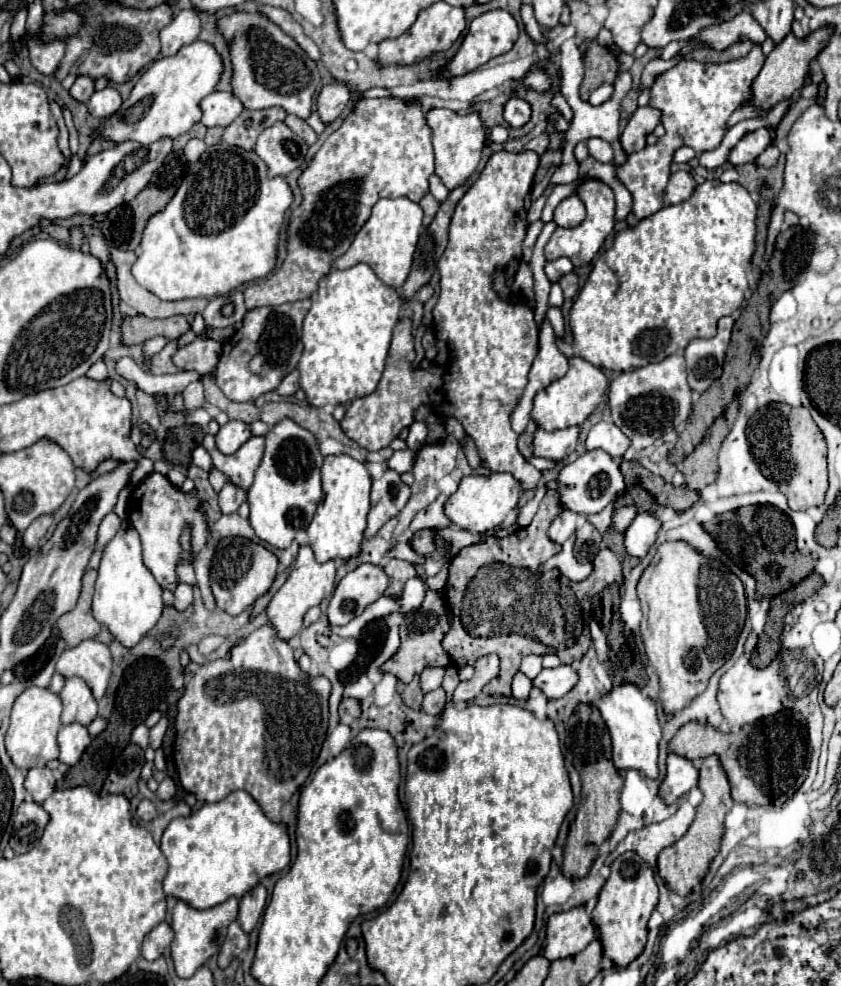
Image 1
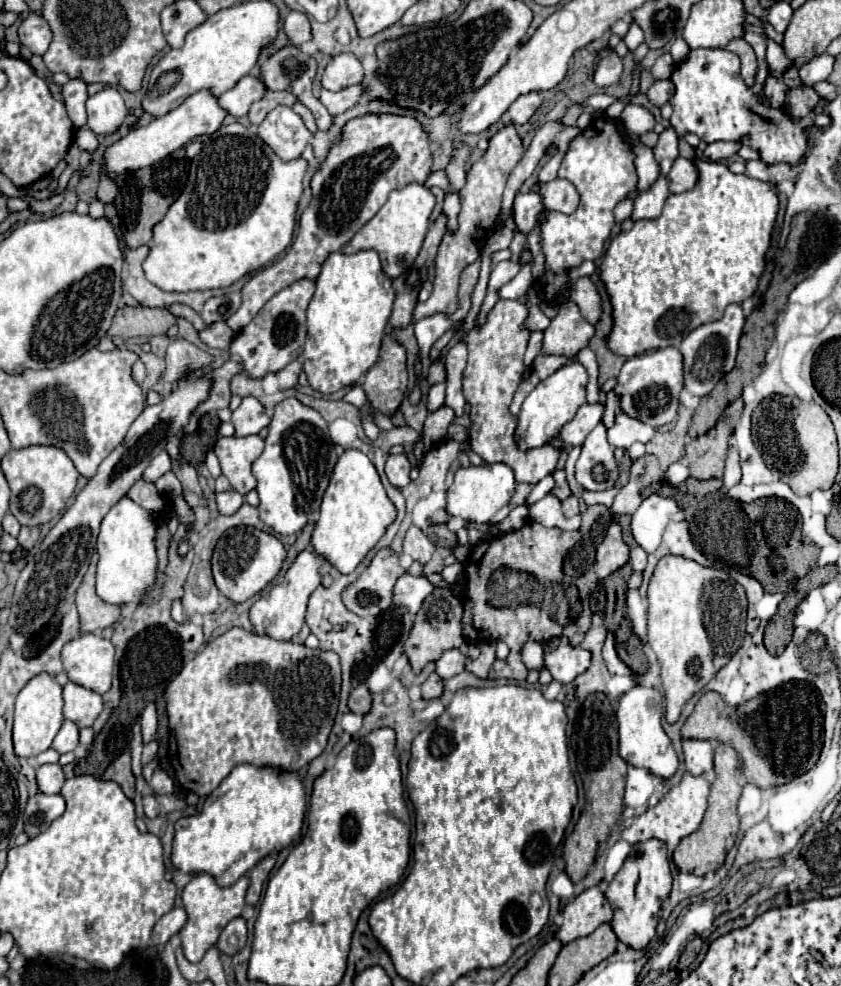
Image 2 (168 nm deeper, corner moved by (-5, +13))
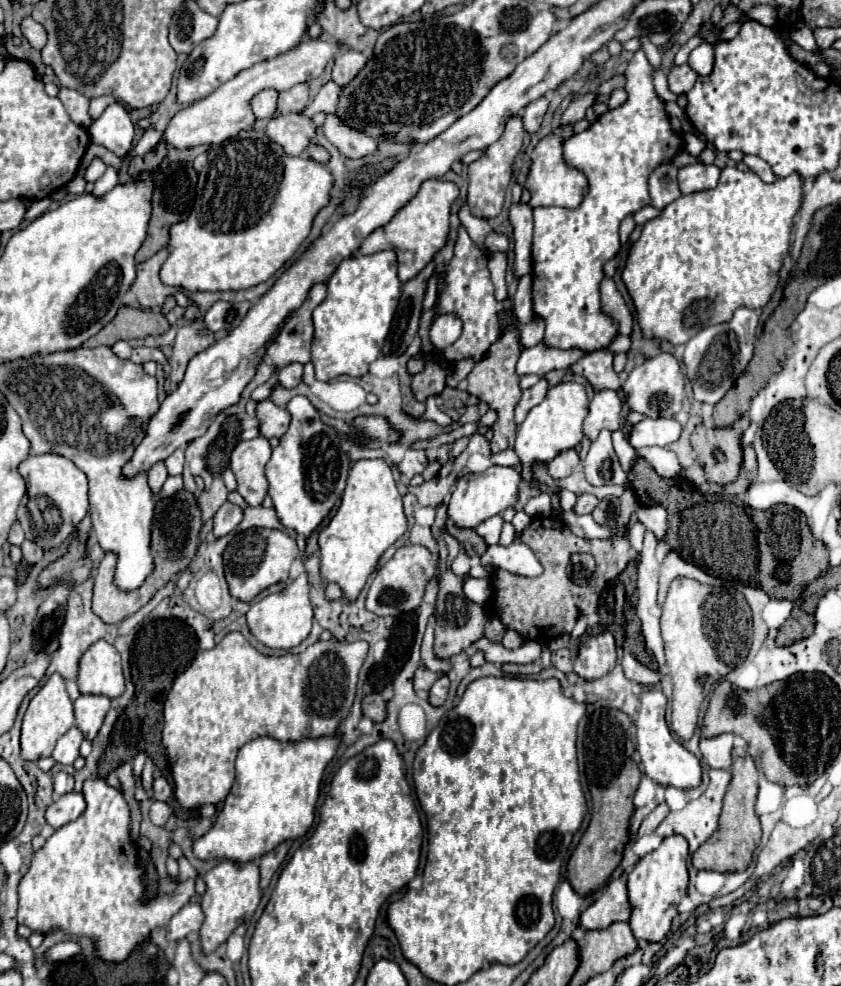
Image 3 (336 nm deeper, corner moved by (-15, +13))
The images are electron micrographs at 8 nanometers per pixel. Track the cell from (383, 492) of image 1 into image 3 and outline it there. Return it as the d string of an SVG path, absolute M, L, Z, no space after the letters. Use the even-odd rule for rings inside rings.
M408 448L402 462L398 464L398 470L406 476L406 478L412 478L416 474L422 474L424 468L428 464L428 454L424 450L412 450Z

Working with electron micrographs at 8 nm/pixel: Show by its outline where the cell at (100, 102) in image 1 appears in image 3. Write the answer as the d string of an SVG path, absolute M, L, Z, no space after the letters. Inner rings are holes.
M112 102L104 110L104 114L92 122L88 132L94 144L108 148L122 158L132 148L134 122L130 118L130 112L120 102Z

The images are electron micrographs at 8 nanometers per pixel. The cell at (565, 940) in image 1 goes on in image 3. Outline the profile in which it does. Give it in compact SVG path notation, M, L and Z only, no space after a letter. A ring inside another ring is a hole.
M618 878L606 884L604 894L596 898L580 916L582 930L602 930L610 924L630 918L630 904L626 894L626 884Z

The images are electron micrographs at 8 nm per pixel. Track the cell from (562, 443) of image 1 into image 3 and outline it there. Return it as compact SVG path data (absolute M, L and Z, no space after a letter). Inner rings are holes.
M602 390L594 394L588 416L584 420L584 436L590 440L596 440L602 428L618 430L620 428L620 408L622 408L622 402L614 390Z

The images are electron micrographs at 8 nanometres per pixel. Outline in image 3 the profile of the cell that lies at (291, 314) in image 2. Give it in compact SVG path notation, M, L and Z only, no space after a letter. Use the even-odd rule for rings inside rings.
M316 282L308 290L304 304L290 314L290 318L280 328L280 334L268 344L266 356L280 370L284 364L306 364L310 360L310 344L312 344L312 310L324 300L326 284Z

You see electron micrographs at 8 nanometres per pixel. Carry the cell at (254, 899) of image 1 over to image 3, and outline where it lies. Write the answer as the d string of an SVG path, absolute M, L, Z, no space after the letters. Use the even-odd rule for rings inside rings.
M280 846L268 854L264 854L260 860L258 860L258 866L260 866L260 888L268 888L272 876L276 874L276 870L280 868L280 864L284 862L286 858L286 846Z

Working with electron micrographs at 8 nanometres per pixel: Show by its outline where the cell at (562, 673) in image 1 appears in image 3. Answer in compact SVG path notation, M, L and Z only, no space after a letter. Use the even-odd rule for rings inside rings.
M610 632L594 634L580 642L574 658L574 672L582 680L596 680L608 674L616 664L616 644Z

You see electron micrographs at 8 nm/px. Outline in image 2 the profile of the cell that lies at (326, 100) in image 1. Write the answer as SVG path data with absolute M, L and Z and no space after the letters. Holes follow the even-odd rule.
M346 52L346 54L332 56L330 64L324 70L322 86L332 92L338 92L342 88L360 84L362 78L364 78L364 70L362 70L360 60L354 54Z

